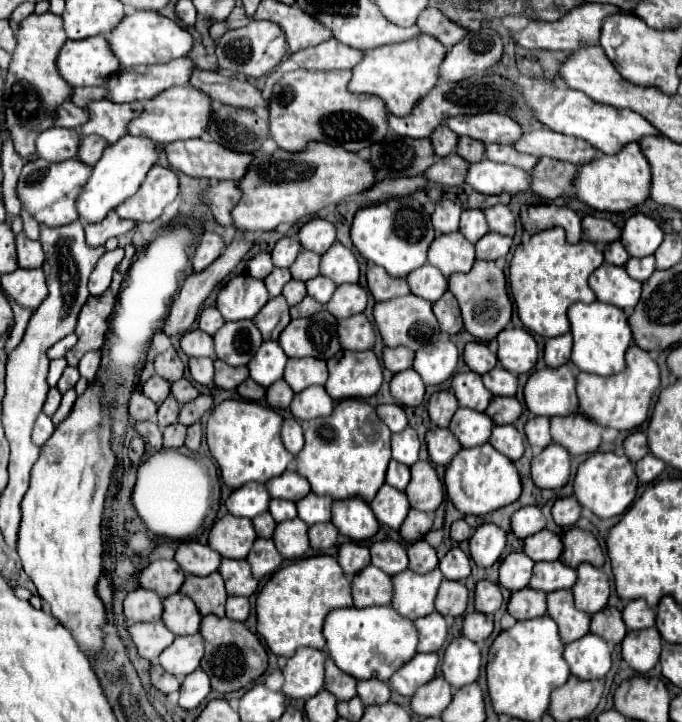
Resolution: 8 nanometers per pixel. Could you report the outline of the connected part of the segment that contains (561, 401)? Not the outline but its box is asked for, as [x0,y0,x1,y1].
[524,364,578,416]

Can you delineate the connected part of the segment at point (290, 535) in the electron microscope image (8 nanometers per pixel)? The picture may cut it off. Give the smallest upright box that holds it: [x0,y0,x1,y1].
[274,518,310,560]

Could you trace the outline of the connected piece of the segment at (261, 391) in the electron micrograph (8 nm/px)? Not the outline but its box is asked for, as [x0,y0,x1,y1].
[238,378,266,402]

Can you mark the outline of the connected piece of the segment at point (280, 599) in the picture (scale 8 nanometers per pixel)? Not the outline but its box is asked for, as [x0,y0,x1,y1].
[256,554,352,658]

